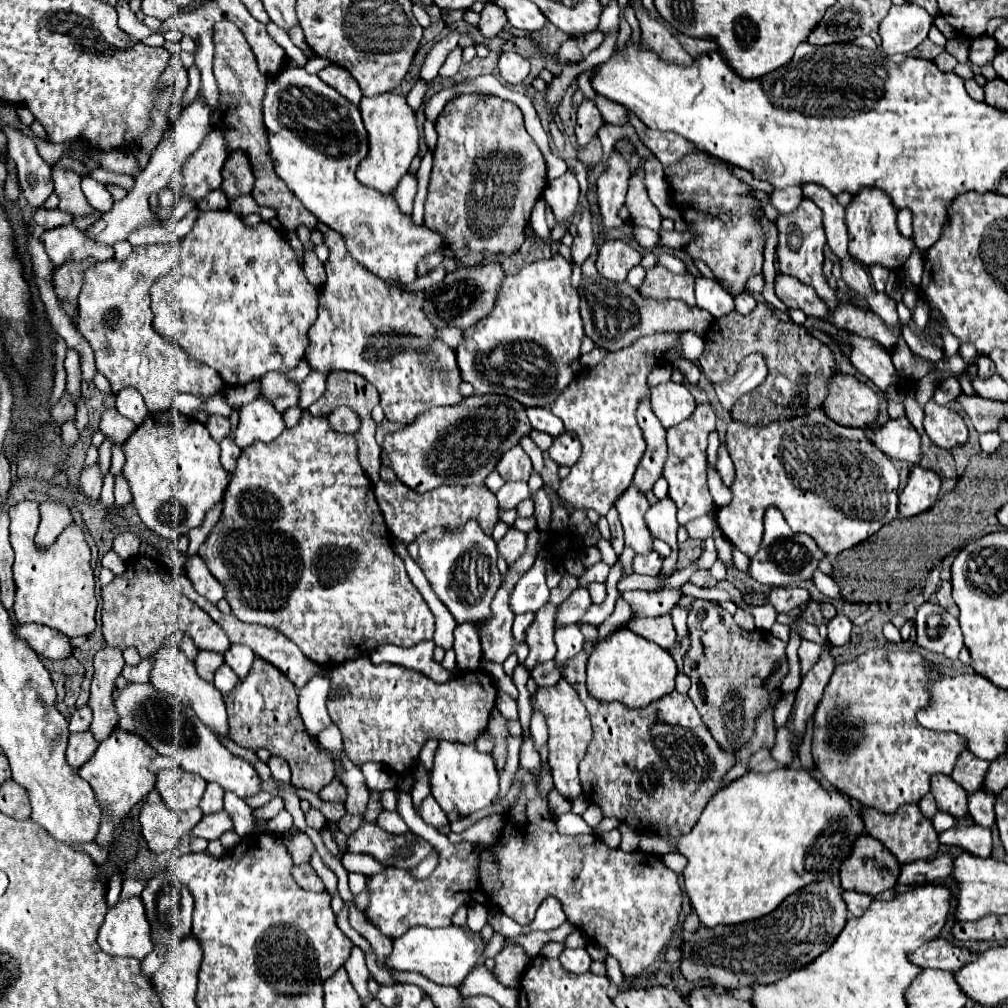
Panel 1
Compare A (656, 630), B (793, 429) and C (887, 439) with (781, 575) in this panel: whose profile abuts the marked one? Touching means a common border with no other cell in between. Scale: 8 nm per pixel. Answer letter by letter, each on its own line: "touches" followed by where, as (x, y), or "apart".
A: apart
B: touches (789, 528)
C: apart

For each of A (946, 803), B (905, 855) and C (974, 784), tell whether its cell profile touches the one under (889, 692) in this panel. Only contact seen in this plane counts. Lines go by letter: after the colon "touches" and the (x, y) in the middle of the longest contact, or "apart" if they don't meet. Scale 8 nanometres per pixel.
A: touches (936, 774)
B: touches (886, 812)
C: touches (956, 760)

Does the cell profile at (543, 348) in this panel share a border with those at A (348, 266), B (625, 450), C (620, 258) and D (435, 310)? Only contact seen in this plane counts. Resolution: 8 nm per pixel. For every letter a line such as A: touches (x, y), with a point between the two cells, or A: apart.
A: touches (458, 366)
B: touches (562, 392)
C: apart
D: touches (491, 309)

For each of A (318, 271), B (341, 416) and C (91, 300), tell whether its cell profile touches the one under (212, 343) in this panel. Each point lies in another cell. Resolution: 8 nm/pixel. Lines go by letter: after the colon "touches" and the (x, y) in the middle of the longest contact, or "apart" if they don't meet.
A: touches (307, 277)
B: apart
C: touches (174, 340)

